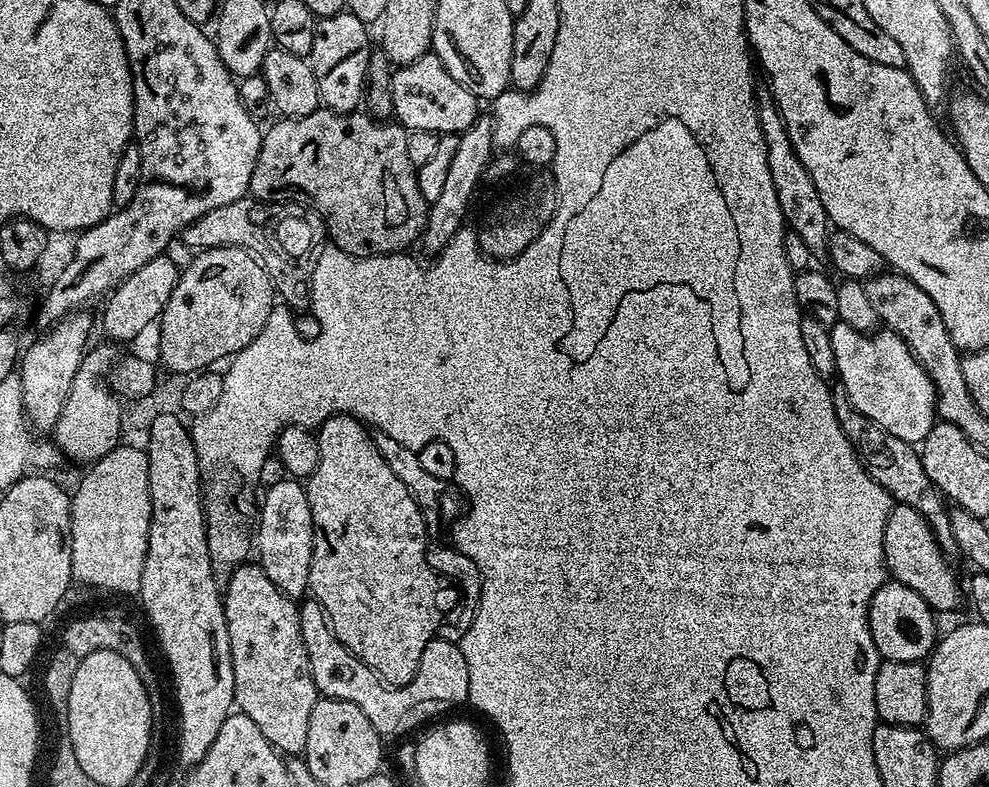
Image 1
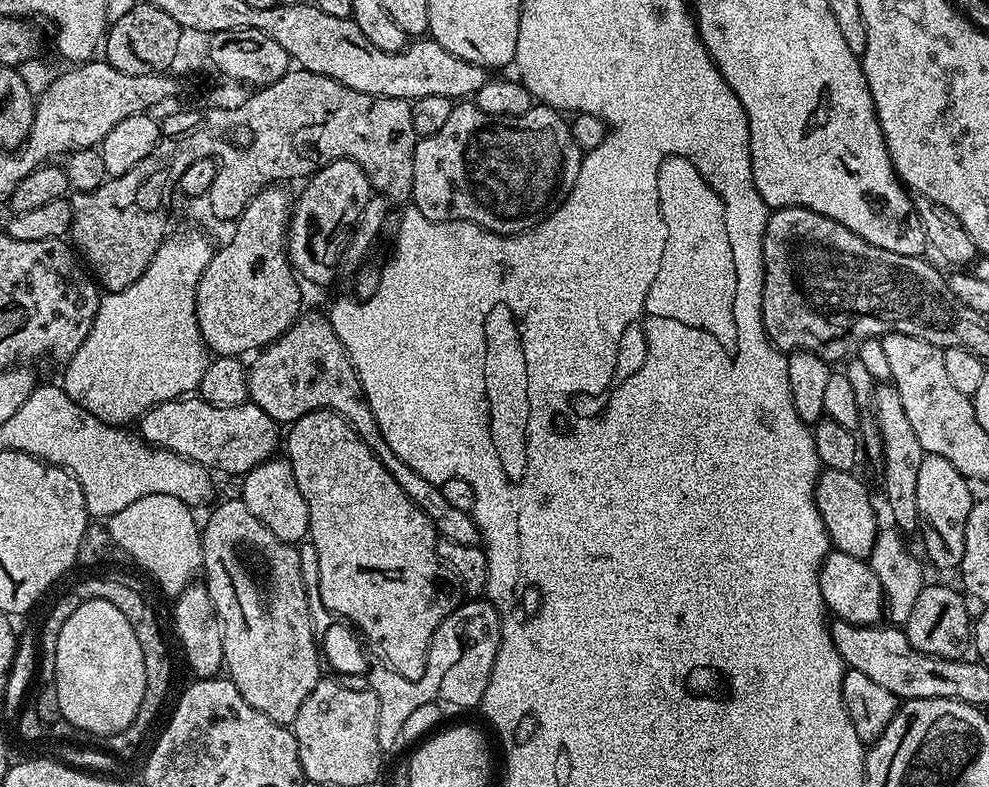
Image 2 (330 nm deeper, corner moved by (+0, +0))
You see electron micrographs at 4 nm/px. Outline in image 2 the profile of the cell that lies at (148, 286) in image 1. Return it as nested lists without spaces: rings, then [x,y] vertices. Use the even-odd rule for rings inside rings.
[[[352,160],[330,162],[305,184],[308,185],[301,190],[300,197],[295,197],[292,218],[288,222],[288,259],[305,281],[308,279],[312,284],[328,284],[336,276],[336,267],[341,267],[344,252],[348,249],[348,239],[352,237],[352,229],[356,227],[362,210],[366,210],[366,202],[373,196],[374,189],[362,166]]]

